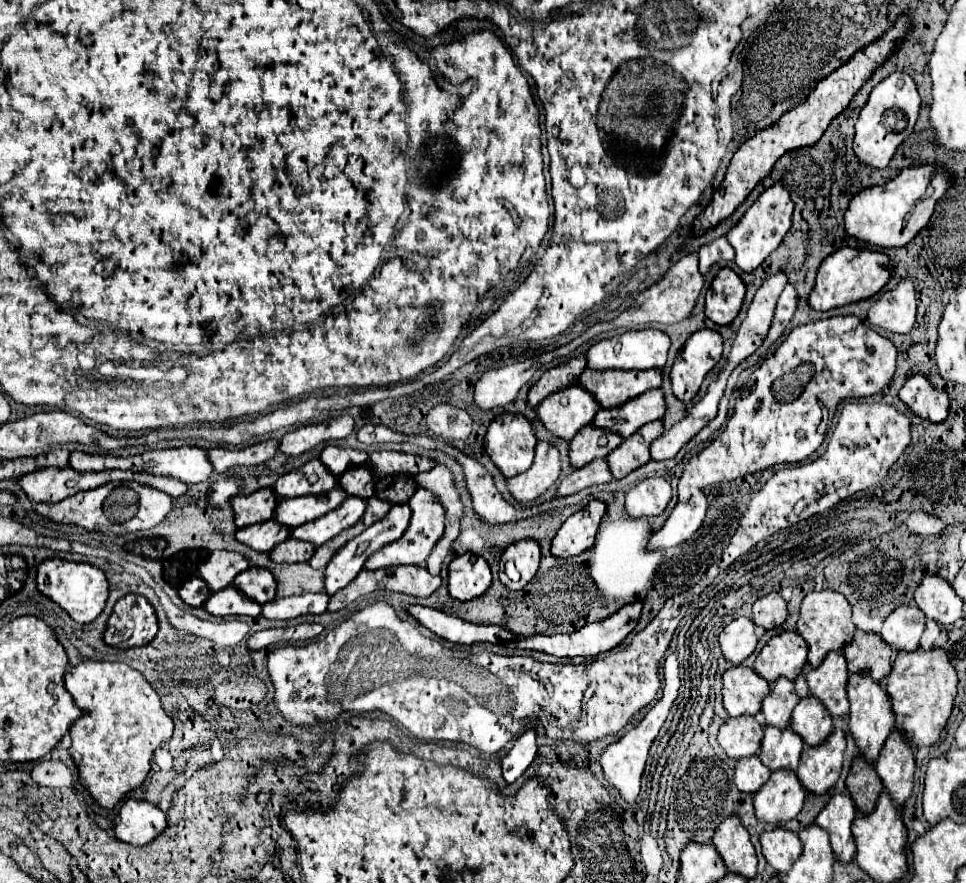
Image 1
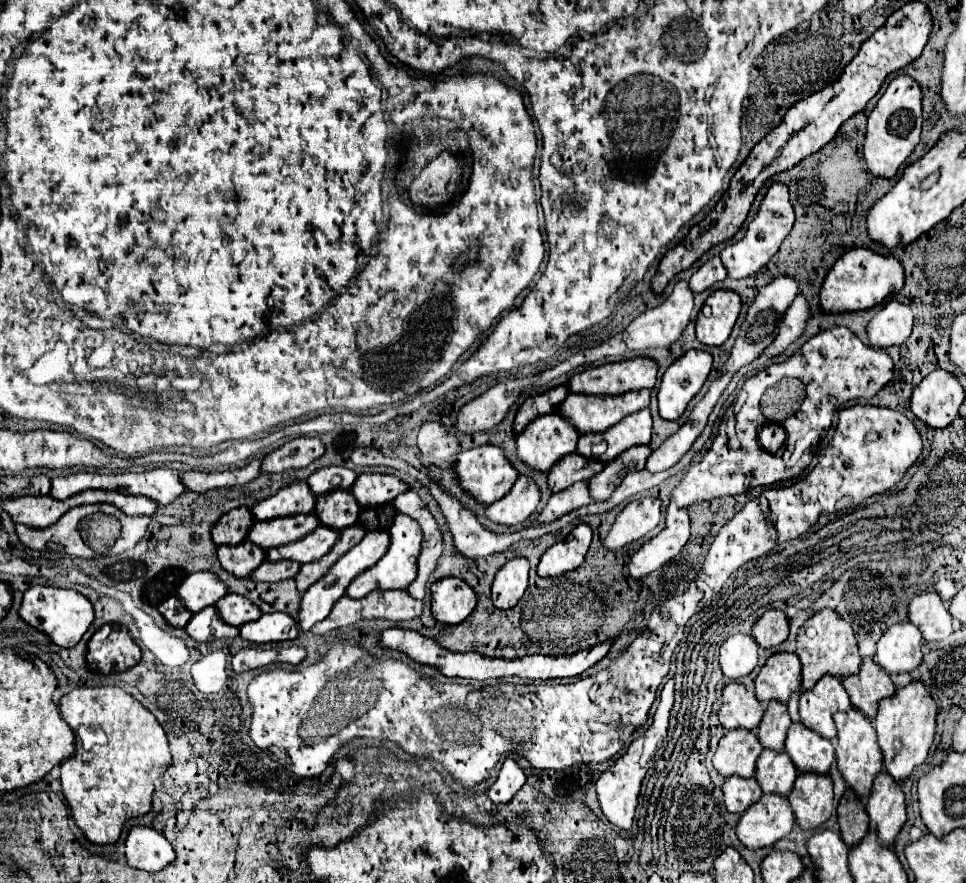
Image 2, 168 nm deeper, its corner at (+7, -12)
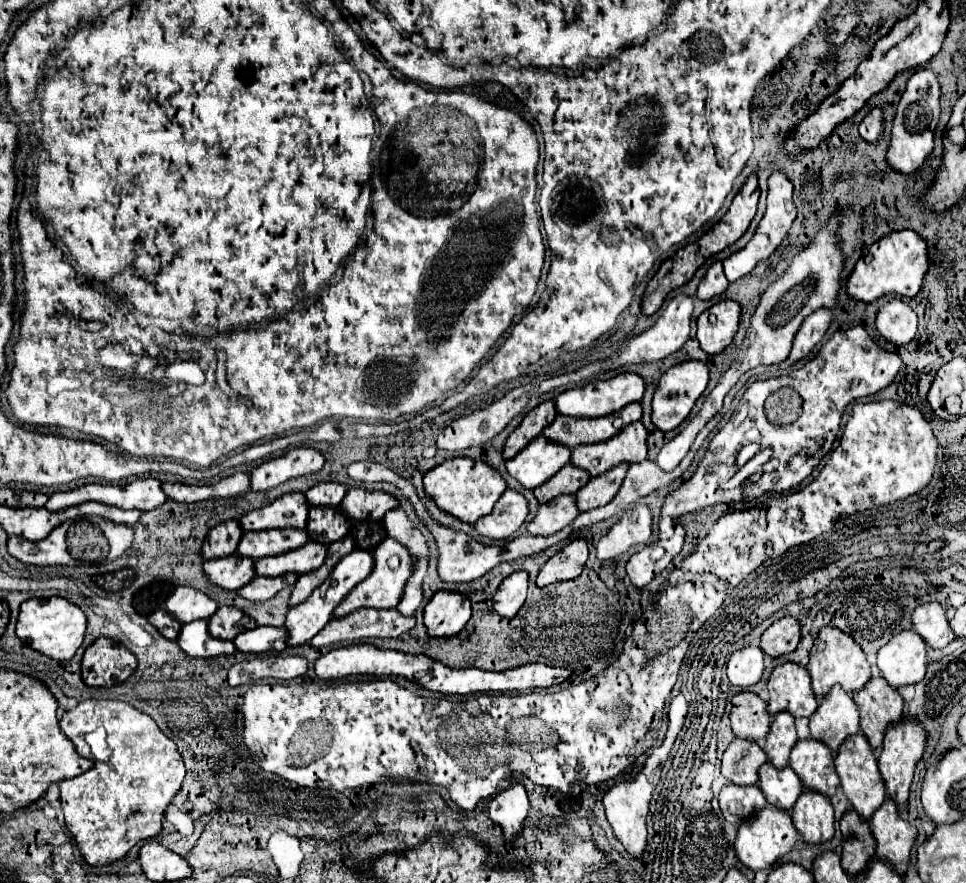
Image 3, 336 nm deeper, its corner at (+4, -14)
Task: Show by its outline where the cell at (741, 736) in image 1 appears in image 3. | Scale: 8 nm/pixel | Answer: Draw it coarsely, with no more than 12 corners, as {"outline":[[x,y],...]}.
{"outline":[[735,738],[723,754],[723,776],[757,784],[767,754],[757,742]]}

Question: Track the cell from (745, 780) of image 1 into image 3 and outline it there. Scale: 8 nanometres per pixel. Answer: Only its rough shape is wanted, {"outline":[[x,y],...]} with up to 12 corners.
{"outline":[[727,784],[719,794],[721,814],[741,824],[767,806],[757,786]]}

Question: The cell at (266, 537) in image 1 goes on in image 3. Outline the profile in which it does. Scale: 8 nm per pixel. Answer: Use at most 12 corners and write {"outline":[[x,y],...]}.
{"outline":[[243,556],[205,560],[209,582],[239,590],[255,576]]}

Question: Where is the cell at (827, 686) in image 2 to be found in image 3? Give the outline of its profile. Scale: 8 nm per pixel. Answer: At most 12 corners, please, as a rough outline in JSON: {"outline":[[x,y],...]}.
{"outline":[[833,688],[809,718],[813,740],[837,752],[861,732],[851,694]]}

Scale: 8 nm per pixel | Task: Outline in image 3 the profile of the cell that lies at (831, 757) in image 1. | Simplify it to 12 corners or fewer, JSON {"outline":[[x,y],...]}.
{"outline":[[803,792],[791,818],[807,844],[835,836],[833,806]]}

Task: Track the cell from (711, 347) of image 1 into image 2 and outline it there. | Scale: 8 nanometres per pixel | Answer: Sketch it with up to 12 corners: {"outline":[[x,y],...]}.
{"outline":[[688,350],[662,376],[658,404],[678,420],[712,368],[704,350]]}

